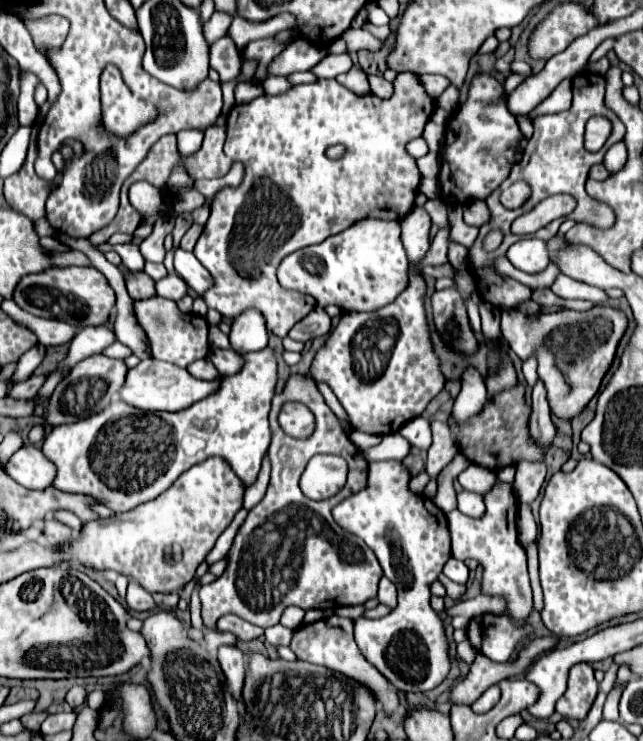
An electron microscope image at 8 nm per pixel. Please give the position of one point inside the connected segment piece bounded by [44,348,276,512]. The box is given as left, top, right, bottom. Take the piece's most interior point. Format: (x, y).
(123, 457)

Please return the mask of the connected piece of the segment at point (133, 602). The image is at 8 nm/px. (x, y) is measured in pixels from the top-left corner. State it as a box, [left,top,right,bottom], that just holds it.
[126,580,156,610]

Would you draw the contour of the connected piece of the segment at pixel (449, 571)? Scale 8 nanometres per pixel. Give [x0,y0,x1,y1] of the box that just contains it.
[444,558,468,584]

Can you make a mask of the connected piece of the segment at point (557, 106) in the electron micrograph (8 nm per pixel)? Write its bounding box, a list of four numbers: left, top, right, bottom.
[530,80,572,122]

